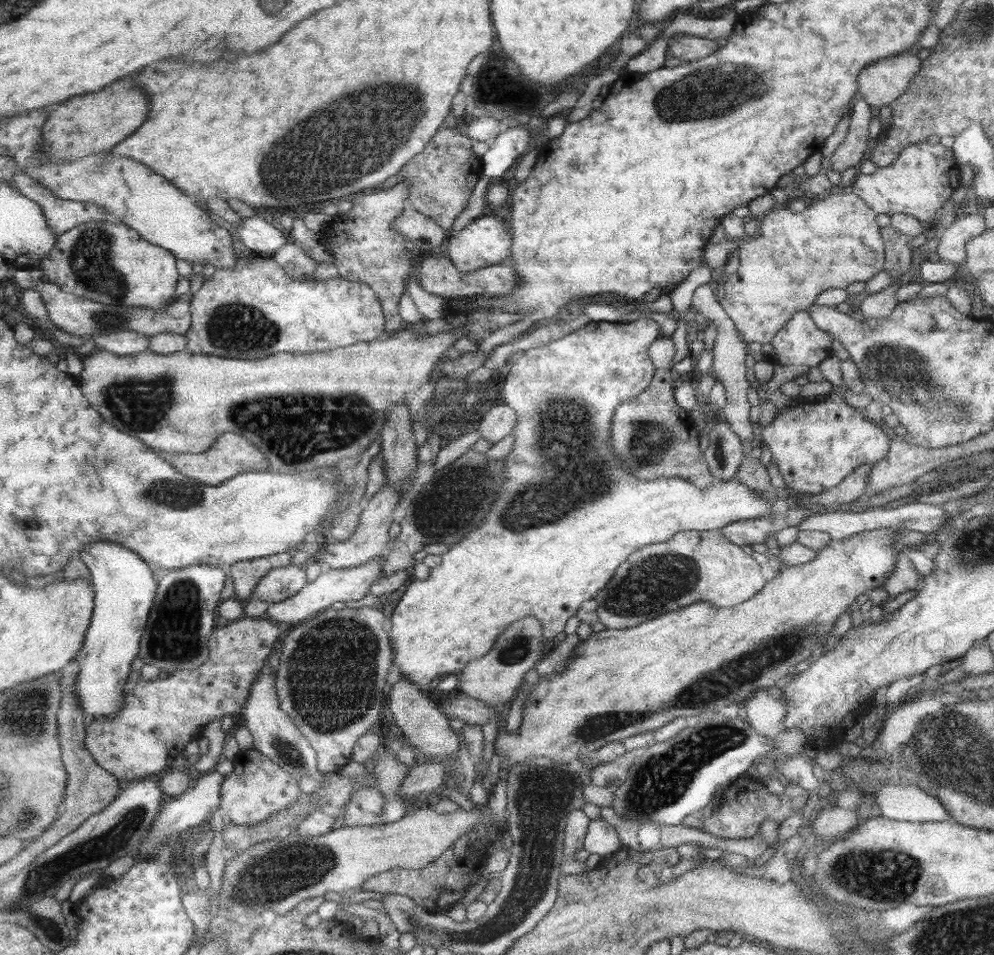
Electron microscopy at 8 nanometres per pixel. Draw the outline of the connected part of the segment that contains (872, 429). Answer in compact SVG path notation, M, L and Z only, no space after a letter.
M833 390L823 401L808 403L794 400L784 412L777 412L774 421L760 432L760 440L768 445L775 458L786 487L795 495L818 495L834 489L854 469L863 464L876 464L890 451L890 442L886 428L880 428L870 422L863 410L857 409L841 397L839 391Z

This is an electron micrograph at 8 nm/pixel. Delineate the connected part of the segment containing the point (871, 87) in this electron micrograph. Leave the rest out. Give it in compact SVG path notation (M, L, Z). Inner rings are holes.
M908 51L878 59L858 73L858 93L869 106L889 105L918 75L922 60Z

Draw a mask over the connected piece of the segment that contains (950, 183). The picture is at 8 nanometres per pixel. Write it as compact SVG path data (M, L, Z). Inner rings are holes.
M920 141L902 149L892 164L878 167L872 174L859 173L849 191L858 195L876 214L908 214L929 226L937 221L938 209L960 186L960 180L960 166L952 149L941 143Z

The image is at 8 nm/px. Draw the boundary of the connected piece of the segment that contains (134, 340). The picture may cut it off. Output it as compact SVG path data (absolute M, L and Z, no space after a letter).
M132 330L117 331L114 333L94 334L84 337L84 341L94 342L95 350L108 350L114 354L124 356L133 355L137 352L148 351L148 340L146 336L132 332Z

